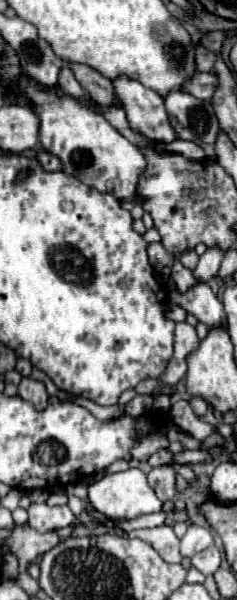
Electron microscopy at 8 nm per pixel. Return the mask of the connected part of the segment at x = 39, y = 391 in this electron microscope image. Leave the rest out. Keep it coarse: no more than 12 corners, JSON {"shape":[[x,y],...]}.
{"shape":[[24,377],[18,397],[34,407],[48,403],[46,387],[36,379]]}

